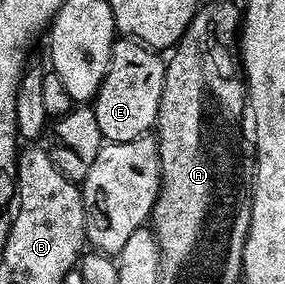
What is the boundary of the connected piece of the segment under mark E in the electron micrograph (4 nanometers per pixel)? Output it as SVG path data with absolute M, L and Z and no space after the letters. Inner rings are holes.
M121 36L112 45L108 70L94 98L98 131L102 131L105 142L130 143L130 139L155 130L158 107L162 103L165 64L165 58L157 50L149 49L134 37Z

